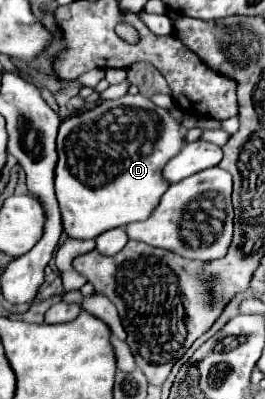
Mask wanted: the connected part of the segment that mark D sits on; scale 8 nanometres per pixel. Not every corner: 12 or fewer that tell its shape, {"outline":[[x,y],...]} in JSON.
{"outline":[[141,94],[63,120],[69,238],[147,220],[181,122]]}

